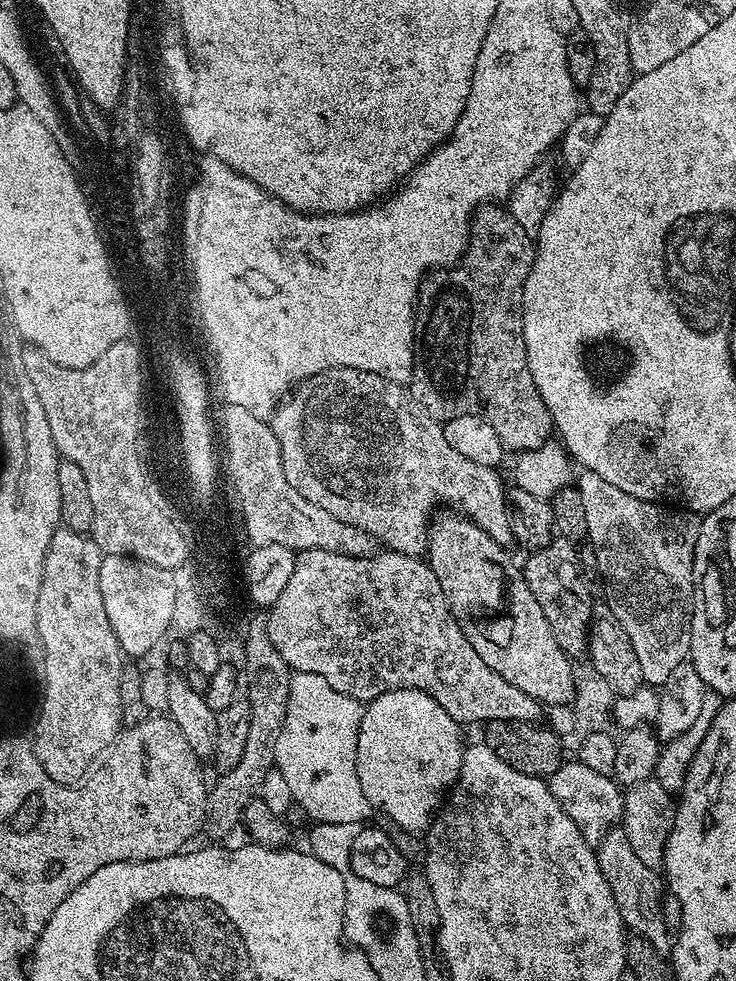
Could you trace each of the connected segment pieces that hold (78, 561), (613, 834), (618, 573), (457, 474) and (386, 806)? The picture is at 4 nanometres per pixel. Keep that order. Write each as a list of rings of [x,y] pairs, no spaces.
[[[61,527],[52,535],[40,593],[36,595],[36,635],[39,647],[44,647],[44,697],[40,700],[40,721],[34,724],[36,758],[51,780],[69,786],[75,785],[79,781],[76,779],[111,749],[122,728],[119,680],[126,657],[106,618],[106,606],[102,606],[98,586],[101,559],[100,547],[87,535]]]
[[[620,826],[608,829],[599,844],[595,845],[598,866],[602,874],[606,874],[606,882],[610,882],[610,894],[614,894],[614,902],[624,915],[625,929],[635,935],[646,938],[654,950],[665,954],[671,953],[674,943],[673,933],[668,933],[668,924],[664,921],[664,908],[660,903],[666,897],[666,884],[657,869],[646,866],[634,854],[633,847],[624,829]]]
[[[587,470],[579,473],[574,486],[582,494],[582,506],[586,509],[587,543],[597,555],[598,570],[604,580],[603,599],[614,618],[622,622],[622,630],[630,634],[634,654],[638,654],[638,662],[642,666],[644,684],[662,685],[676,667],[689,659],[694,603],[692,567],[698,564],[698,545],[702,540],[701,517],[695,512],[673,510],[651,500],[634,498],[634,494],[626,494],[626,490],[618,490],[618,486],[606,482],[602,474]]]
[[[331,368],[291,389],[287,399],[272,413],[270,423],[278,438],[286,482],[290,482],[306,502],[314,502],[314,506],[322,506],[326,514],[334,514],[334,518],[362,530],[389,552],[420,556],[427,549],[428,526],[434,516],[432,507],[436,500],[449,504],[453,513],[472,520],[499,544],[513,543],[510,505],[499,471],[478,466],[478,462],[470,462],[470,458],[458,454],[458,450],[446,442],[441,421],[417,404],[405,385],[353,368]]]
[[[409,688],[390,690],[378,698],[367,701],[364,717],[360,723],[360,733],[358,734],[356,765],[358,766],[358,782],[362,782],[362,794],[366,794],[366,798],[372,803],[373,809],[377,813],[385,812],[389,816],[387,819],[391,823],[397,824],[402,830],[413,834],[427,833],[428,829],[432,827],[432,821],[437,815],[446,793],[460,776],[460,767],[462,766],[462,758],[466,747],[466,740],[460,737],[460,731],[462,731],[462,728],[457,720],[450,718],[450,714],[446,714],[446,710],[442,710],[442,706],[438,706],[438,702],[434,702],[434,698],[430,698],[430,694],[426,694],[422,690],[410,690]]]

